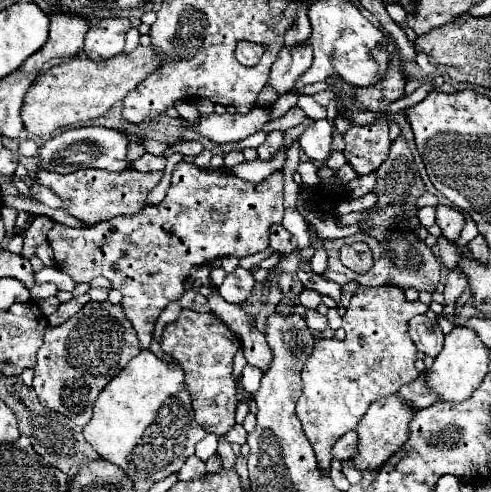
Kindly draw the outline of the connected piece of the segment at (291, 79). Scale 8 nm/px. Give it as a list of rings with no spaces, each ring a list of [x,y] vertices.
[[[307,43],[295,45],[295,47],[283,47],[277,55],[277,61],[271,67],[267,85],[271,85],[279,95],[291,93],[293,83],[311,67],[313,61],[313,49]]]

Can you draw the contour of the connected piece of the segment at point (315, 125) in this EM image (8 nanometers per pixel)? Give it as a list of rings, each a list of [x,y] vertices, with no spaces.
[[[327,119],[313,121],[299,137],[301,149],[313,161],[325,161],[331,151],[331,125]]]

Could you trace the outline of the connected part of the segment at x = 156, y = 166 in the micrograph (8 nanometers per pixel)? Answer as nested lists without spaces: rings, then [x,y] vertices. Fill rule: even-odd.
[[[145,153],[137,161],[133,161],[131,167],[135,167],[139,173],[149,173],[149,171],[163,171],[165,165],[167,165],[167,159],[165,157],[157,157],[157,155]]]

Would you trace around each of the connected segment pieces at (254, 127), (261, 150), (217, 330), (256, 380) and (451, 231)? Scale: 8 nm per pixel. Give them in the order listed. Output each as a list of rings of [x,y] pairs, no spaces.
[[[257,105],[247,115],[211,113],[211,115],[201,115],[197,121],[187,121],[181,117],[179,117],[179,121],[185,127],[193,129],[195,133],[199,133],[215,143],[229,143],[229,141],[241,141],[241,139],[261,131],[261,127],[269,121],[269,109]]]
[[[269,131],[265,143],[257,147],[259,159],[263,159],[263,161],[271,159],[279,149],[283,149],[283,145],[285,145],[285,133],[283,131]]]
[[[183,309],[179,319],[165,325],[161,333],[163,353],[181,361],[185,369],[185,385],[191,393],[191,405],[195,409],[195,419],[209,433],[223,435],[235,425],[237,409],[237,389],[233,381],[233,355],[241,341],[227,325],[213,313],[197,313]]]
[[[245,365],[243,373],[241,373],[241,385],[253,395],[253,393],[257,393],[259,383],[261,383],[261,369],[259,367],[251,367],[251,365]]]
[[[437,205],[437,225],[439,225],[442,235],[452,243],[456,242],[465,224],[465,215],[457,211],[455,207],[445,207]]]

